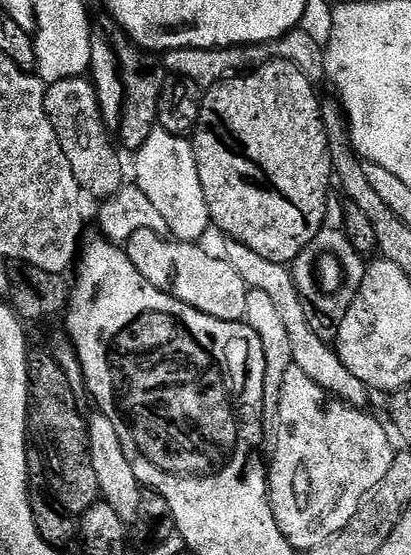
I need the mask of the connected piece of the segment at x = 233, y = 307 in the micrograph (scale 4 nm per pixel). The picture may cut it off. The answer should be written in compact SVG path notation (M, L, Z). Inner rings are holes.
M138 229L127 240L126 252L137 271L143 273L145 279L162 292L192 305L192 309L208 317L216 317L229 323L245 320L248 309L246 282L224 257L218 256L217 259L216 256L209 255L202 245L181 243L148 229Z

